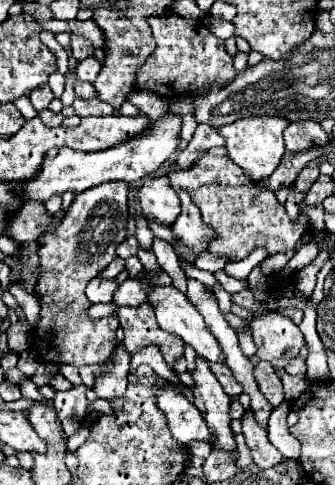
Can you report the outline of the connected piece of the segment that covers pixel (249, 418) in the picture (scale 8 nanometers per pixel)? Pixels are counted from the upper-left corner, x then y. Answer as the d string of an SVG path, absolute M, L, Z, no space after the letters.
M245 413L245 417L241 419L243 421L243 435L245 435L245 441L247 441L247 447L251 451L251 457L253 457L253 463L259 465L261 469L271 469L275 467L277 463L283 461L283 455L269 443L267 439L267 431L263 431L255 419L253 419L253 413Z

